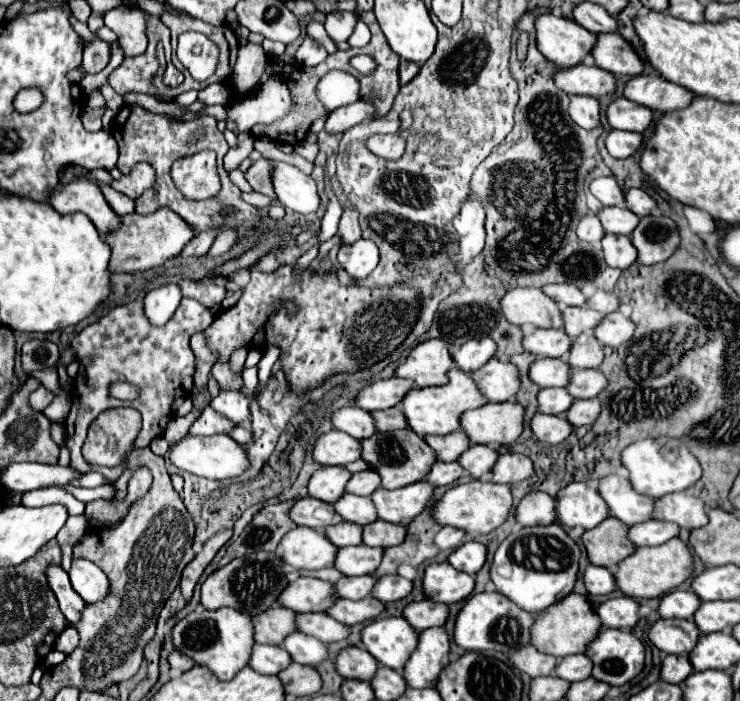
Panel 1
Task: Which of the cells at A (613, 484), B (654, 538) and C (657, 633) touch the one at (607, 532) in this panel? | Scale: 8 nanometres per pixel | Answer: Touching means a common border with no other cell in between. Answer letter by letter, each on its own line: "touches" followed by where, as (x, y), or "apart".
A: touches (620, 520)
B: touches (630, 539)
C: apart

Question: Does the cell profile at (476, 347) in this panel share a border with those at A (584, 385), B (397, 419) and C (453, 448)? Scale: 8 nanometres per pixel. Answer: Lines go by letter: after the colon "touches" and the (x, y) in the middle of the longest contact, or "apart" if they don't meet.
A: apart
B: apart
C: apart

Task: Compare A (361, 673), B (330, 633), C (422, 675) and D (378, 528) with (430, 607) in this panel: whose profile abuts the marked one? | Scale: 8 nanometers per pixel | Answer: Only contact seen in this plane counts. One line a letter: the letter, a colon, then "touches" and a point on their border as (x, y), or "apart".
A: apart
B: apart
C: touches (431, 627)
D: apart

